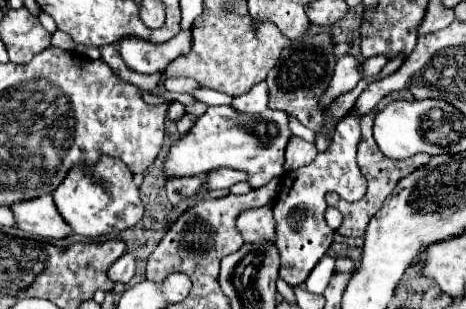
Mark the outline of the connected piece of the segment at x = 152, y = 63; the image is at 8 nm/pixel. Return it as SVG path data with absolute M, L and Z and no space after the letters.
M182 30L176 38L164 44L152 44L140 38L122 38L118 42L124 62L132 70L142 74L156 74L156 72L162 74L172 60L188 54L190 46L192 46L190 30Z

